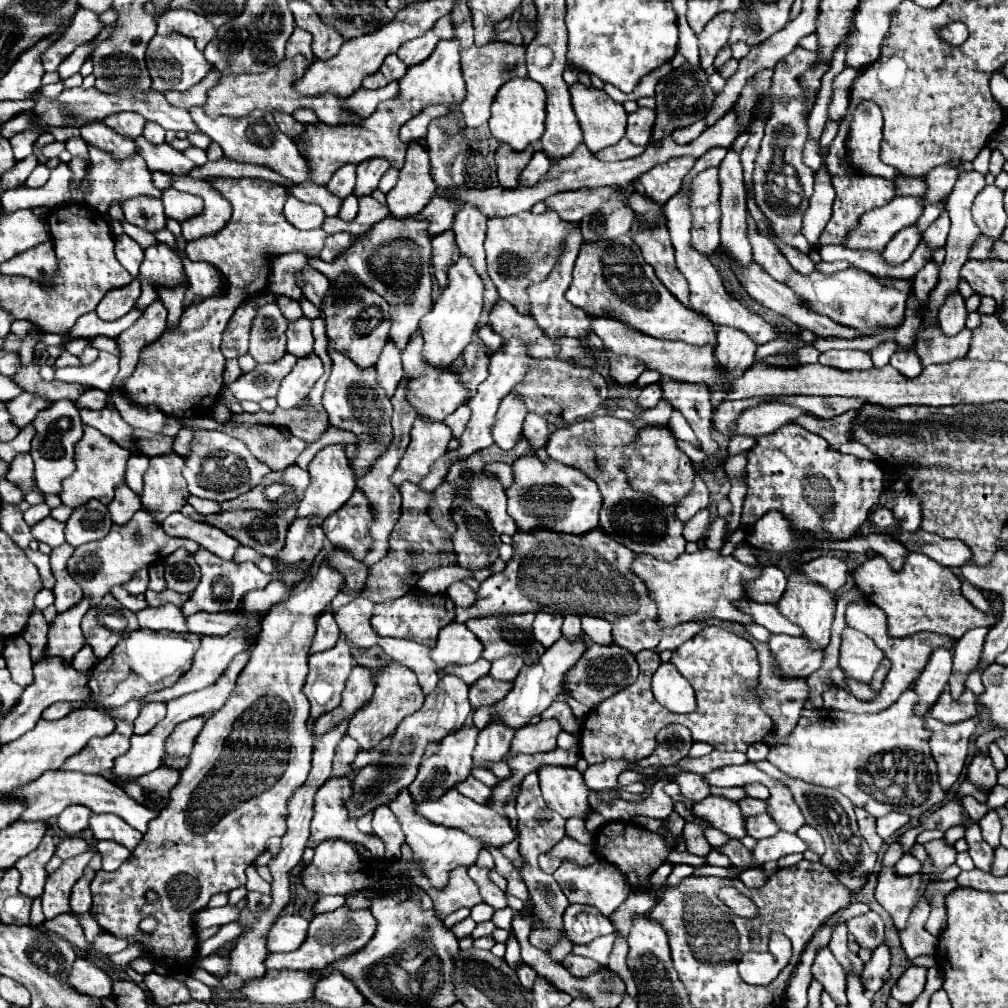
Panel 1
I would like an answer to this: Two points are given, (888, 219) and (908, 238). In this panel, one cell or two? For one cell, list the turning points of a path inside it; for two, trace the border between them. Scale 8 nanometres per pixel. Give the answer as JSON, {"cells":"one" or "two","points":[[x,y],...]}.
{"cells":"two","points":[[882,254],[886,245],[896,233],[899,233],[906,227],[915,226]]}

